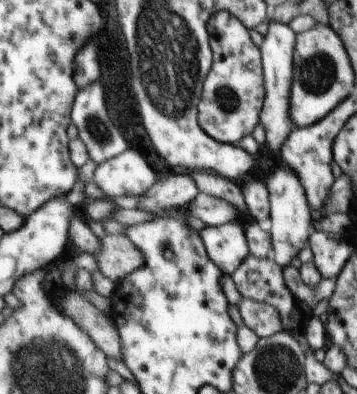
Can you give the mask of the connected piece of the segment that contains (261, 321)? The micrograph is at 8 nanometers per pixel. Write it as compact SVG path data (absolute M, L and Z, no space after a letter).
M243 298L238 309L246 327L250 328L259 339L269 338L284 330L280 312L269 303Z

